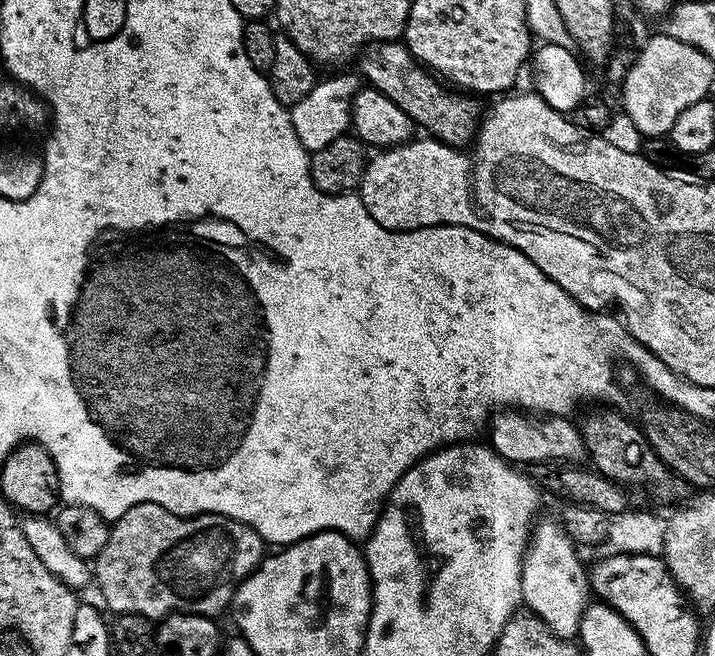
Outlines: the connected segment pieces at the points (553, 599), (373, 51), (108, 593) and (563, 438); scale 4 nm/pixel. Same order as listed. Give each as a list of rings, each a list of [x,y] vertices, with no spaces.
[[[539,521],[529,535],[522,570],[522,604],[533,612],[555,636],[572,640],[580,631],[582,614],[590,603],[590,576],[583,566],[577,545],[559,523]]]
[[[400,40],[373,42],[363,49],[359,60],[359,75],[371,87],[386,94],[386,98],[390,98],[390,102],[394,102],[398,110],[402,110],[412,119],[413,125],[420,127],[421,124],[428,131],[425,133],[429,137],[453,148],[463,149],[471,145],[482,116],[482,108],[480,112],[480,104],[476,101],[479,99],[475,95],[445,86],[423,64],[413,58],[407,44]]]
[[[139,504],[130,510],[126,510],[126,514],[122,514],[122,518],[118,518],[109,527],[108,537],[106,538],[106,546],[102,546],[100,553],[94,558],[94,584],[95,587],[100,587],[100,596],[104,599],[103,607],[109,613],[119,614],[125,612],[126,614],[138,614],[145,616],[150,621],[159,622],[165,616],[170,615],[171,612],[196,612],[199,616],[211,616],[213,618],[219,617],[219,612],[224,607],[233,603],[236,588],[243,582],[243,580],[255,572],[260,567],[262,561],[265,559],[266,541],[255,532],[249,524],[238,522],[229,516],[219,516],[213,512],[206,512],[203,516],[179,516],[170,510],[166,510],[157,504]]]
[[[501,410],[495,413],[490,421],[490,447],[513,466],[580,462],[586,456],[584,439],[579,427],[575,423],[572,425],[572,422],[562,416],[529,414],[523,410]]]

